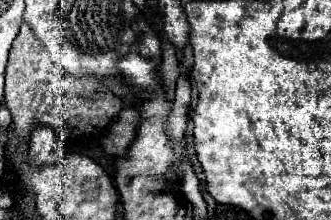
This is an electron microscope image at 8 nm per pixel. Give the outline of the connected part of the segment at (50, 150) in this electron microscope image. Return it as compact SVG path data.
M35 124L31 128L29 154L31 154L31 160L37 162L39 166L55 164L66 156L67 151L67 144L57 138L51 126Z

